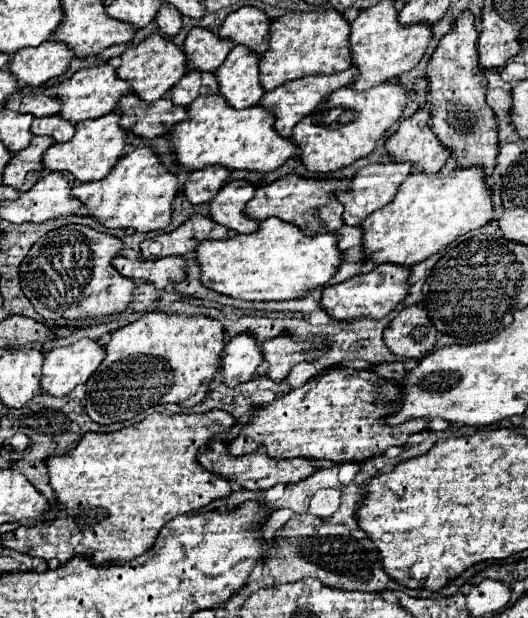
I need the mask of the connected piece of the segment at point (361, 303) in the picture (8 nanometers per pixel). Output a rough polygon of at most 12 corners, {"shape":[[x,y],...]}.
{"shape":[[379,265],[325,287],[337,321],[381,319],[405,299],[407,267]]}

